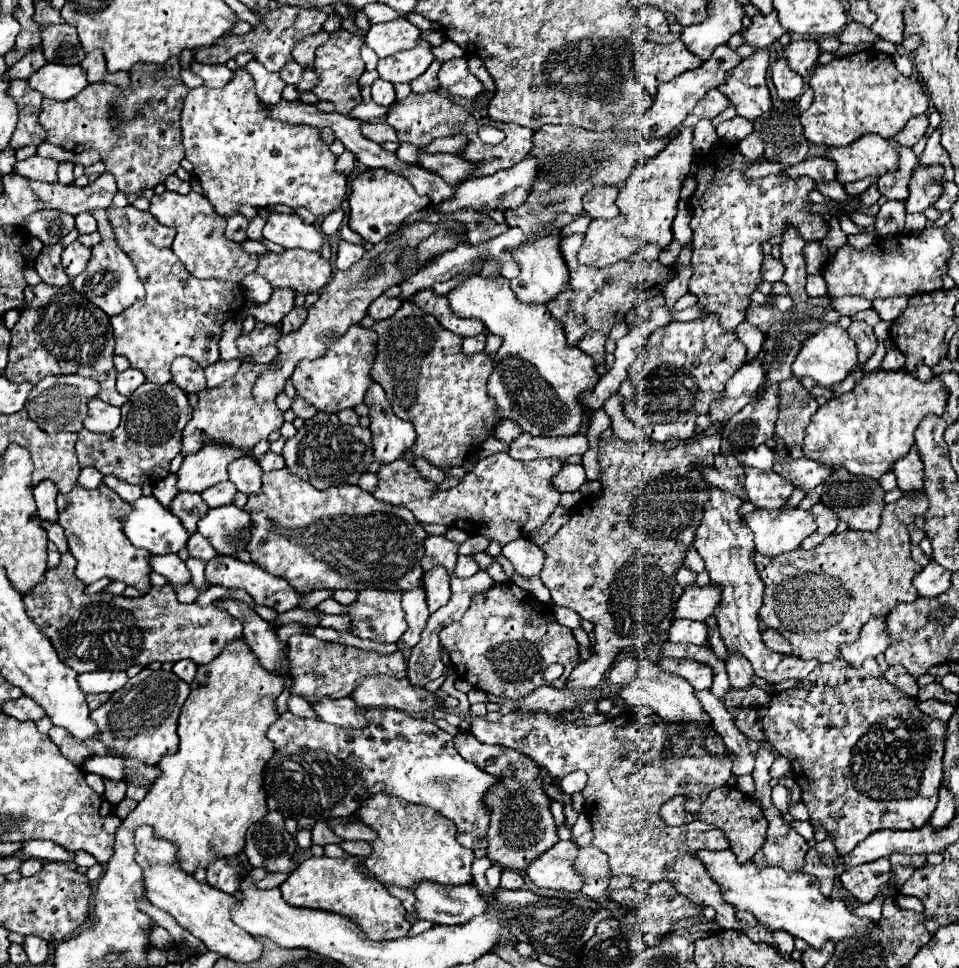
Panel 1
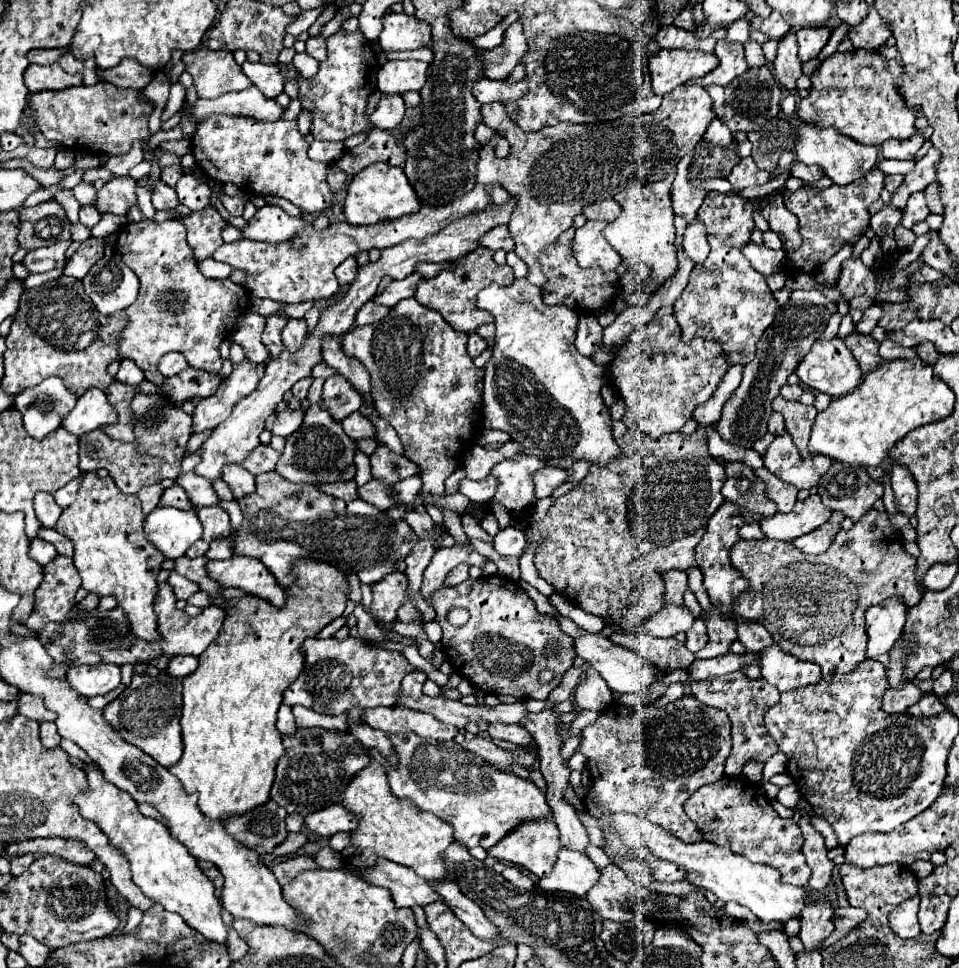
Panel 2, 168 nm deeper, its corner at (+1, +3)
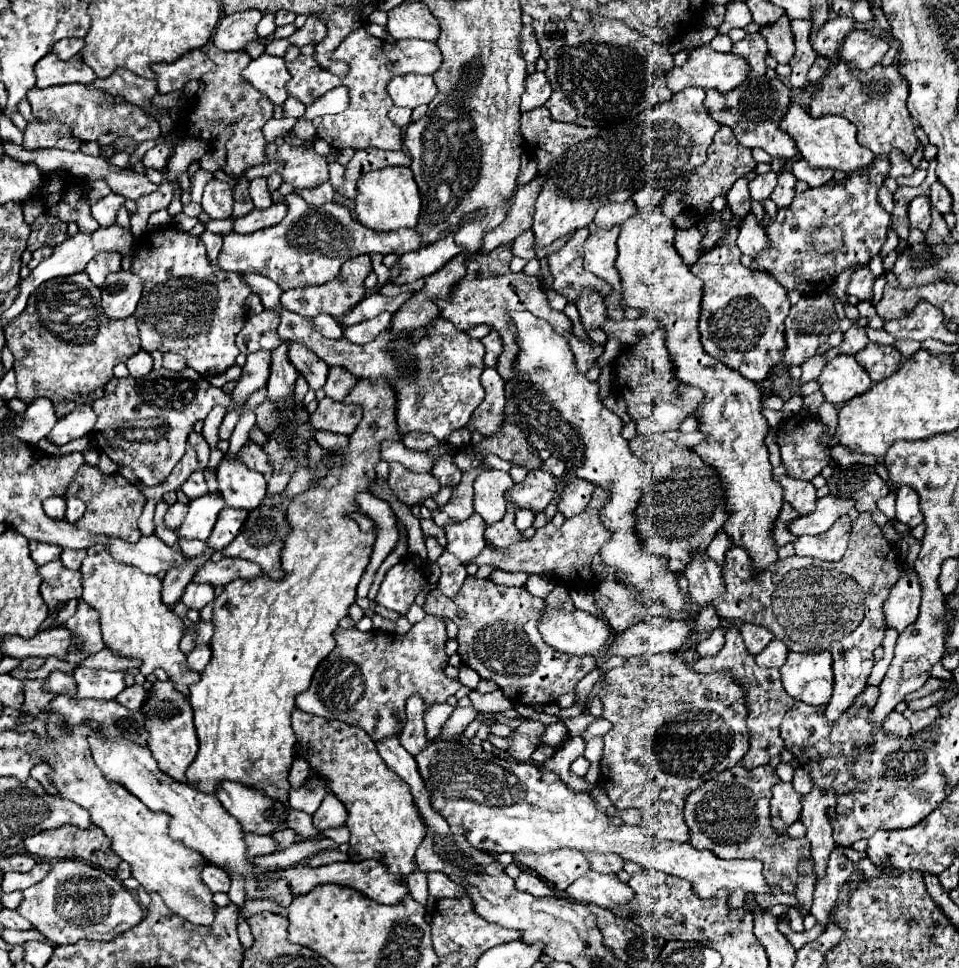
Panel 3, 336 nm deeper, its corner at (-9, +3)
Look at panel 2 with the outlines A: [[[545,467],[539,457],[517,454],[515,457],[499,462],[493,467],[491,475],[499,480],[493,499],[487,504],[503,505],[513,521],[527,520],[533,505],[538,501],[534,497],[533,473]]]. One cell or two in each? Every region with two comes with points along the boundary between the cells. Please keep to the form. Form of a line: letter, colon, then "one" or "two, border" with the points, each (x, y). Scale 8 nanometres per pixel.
A: one

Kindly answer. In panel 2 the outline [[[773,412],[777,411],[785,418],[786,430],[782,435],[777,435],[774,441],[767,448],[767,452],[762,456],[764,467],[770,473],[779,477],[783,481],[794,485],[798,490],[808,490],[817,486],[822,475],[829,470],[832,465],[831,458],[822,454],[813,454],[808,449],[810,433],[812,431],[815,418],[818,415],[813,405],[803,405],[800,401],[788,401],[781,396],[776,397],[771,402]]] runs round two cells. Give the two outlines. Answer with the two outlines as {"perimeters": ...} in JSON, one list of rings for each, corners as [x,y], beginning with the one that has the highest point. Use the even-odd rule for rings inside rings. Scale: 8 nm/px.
{"perimeters":[[[[781,396],[776,397],[771,402],[773,412],[777,411],[785,418],[786,430],[791,434],[793,443],[801,457],[810,458],[815,454],[808,449],[810,433],[812,431],[815,418],[818,415],[813,405],[803,405],[800,401],[788,401]]],[[[787,430],[774,439],[762,456],[764,467],[798,490],[808,490],[817,486],[822,475],[831,467],[831,458],[822,454],[810,458],[801,457]]]]}

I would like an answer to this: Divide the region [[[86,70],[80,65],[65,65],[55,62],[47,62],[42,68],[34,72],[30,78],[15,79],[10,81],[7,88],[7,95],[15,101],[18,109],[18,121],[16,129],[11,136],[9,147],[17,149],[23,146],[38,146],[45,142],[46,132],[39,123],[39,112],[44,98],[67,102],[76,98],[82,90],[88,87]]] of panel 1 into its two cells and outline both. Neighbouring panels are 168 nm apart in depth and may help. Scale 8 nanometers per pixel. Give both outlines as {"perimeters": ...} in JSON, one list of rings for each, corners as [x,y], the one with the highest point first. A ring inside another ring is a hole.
{"perimeters":[[[[47,62],[27,80],[30,88],[40,92],[44,98],[61,102],[76,98],[89,84],[86,70],[80,65],[55,62]]],[[[27,79],[10,81],[7,95],[15,101],[18,109],[18,121],[9,147],[17,149],[29,145],[38,146],[45,142],[46,132],[38,120],[44,96],[37,90],[32,90]]]]}

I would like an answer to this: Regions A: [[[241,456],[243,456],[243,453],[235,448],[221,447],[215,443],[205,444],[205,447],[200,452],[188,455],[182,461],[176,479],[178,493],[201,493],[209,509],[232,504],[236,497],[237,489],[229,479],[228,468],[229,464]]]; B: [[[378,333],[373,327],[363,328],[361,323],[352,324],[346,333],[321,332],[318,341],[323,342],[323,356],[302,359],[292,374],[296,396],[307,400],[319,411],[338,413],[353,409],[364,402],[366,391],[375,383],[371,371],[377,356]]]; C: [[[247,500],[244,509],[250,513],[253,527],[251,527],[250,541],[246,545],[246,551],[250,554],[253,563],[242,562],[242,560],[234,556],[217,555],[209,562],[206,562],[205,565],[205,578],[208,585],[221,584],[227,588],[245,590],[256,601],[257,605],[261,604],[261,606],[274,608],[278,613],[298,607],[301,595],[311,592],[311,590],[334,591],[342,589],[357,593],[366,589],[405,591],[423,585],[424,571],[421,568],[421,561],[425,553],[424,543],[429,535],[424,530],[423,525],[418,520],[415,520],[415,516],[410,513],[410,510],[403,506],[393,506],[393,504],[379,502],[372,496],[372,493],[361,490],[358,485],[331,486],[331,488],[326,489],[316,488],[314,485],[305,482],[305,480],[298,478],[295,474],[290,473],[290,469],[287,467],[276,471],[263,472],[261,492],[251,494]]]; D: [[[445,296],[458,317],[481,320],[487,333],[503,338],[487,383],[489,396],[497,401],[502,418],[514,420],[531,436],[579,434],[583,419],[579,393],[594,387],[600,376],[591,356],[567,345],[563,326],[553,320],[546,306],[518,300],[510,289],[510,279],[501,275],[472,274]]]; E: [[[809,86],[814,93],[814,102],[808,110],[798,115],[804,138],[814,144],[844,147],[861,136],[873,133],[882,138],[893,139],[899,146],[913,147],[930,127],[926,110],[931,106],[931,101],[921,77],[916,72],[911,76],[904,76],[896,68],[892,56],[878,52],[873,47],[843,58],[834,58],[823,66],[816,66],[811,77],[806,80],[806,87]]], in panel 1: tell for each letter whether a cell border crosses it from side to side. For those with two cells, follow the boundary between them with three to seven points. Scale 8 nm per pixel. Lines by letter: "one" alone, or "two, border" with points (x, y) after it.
A: two, border (228, 479), (223, 479), (211, 485), (201, 493)
B: one
C: two, border (252, 563), (256, 563), (274, 576), (282, 577), (300, 595)
D: one
E: two, border (925, 113), (914, 115), (894, 139)

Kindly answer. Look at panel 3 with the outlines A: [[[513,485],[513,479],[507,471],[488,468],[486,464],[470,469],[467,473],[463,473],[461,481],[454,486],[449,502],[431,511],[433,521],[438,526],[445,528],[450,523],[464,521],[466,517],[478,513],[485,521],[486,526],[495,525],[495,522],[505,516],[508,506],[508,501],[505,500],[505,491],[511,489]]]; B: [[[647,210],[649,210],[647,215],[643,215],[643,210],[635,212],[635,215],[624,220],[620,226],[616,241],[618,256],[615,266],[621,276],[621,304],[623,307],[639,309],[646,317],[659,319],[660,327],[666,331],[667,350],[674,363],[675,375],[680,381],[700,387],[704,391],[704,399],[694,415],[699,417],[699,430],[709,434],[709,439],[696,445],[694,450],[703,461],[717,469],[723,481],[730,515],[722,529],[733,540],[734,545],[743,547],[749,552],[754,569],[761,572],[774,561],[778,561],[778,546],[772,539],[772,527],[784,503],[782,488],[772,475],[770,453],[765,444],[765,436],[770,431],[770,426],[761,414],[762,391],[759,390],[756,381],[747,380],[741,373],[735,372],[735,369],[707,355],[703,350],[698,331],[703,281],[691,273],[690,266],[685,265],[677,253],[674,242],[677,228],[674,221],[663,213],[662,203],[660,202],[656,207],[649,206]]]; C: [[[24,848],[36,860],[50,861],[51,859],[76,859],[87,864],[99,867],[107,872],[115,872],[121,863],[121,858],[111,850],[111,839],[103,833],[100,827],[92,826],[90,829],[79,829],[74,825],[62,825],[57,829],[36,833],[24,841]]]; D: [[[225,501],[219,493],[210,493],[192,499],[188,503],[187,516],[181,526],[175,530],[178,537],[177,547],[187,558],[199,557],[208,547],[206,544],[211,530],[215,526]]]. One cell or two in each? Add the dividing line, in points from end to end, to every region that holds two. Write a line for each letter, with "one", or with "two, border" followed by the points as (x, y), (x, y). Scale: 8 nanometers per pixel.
A: two, border (487, 467), (473, 482), (473, 507), (475, 512)
B: one
C: one
D: two, border (178, 540), (182, 538), (197, 538), (205, 542)

